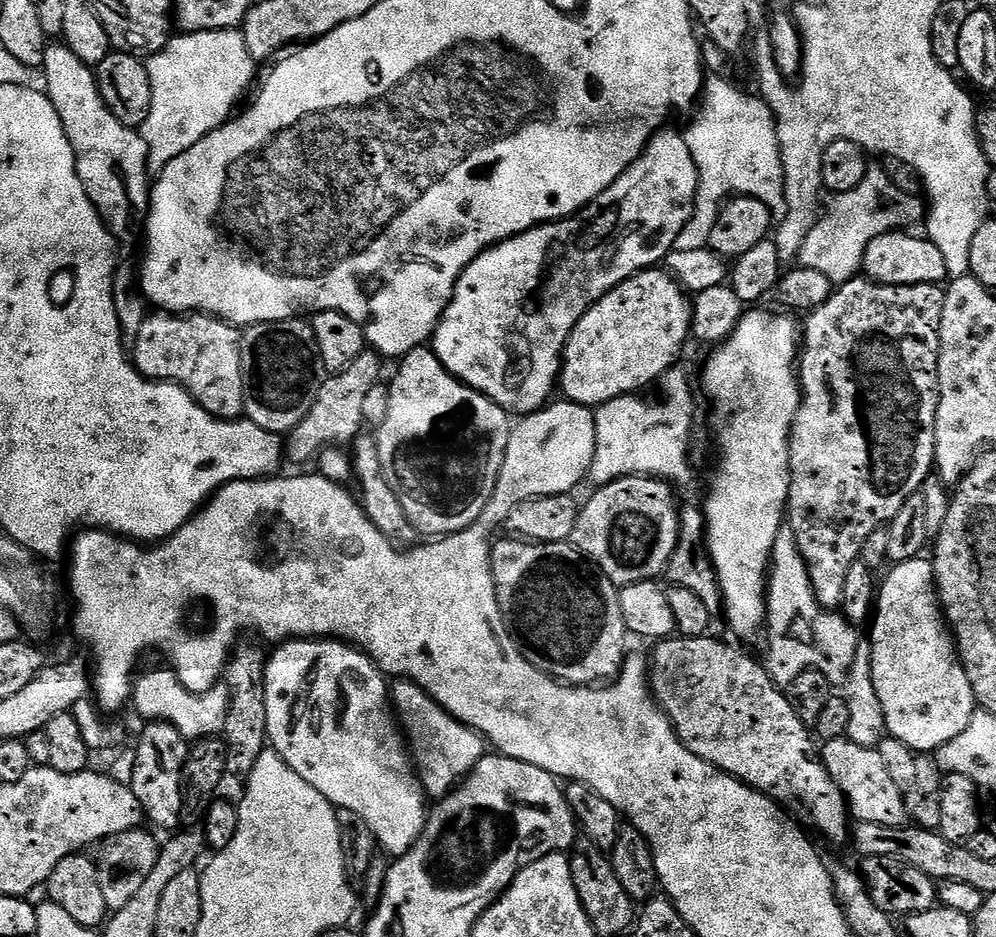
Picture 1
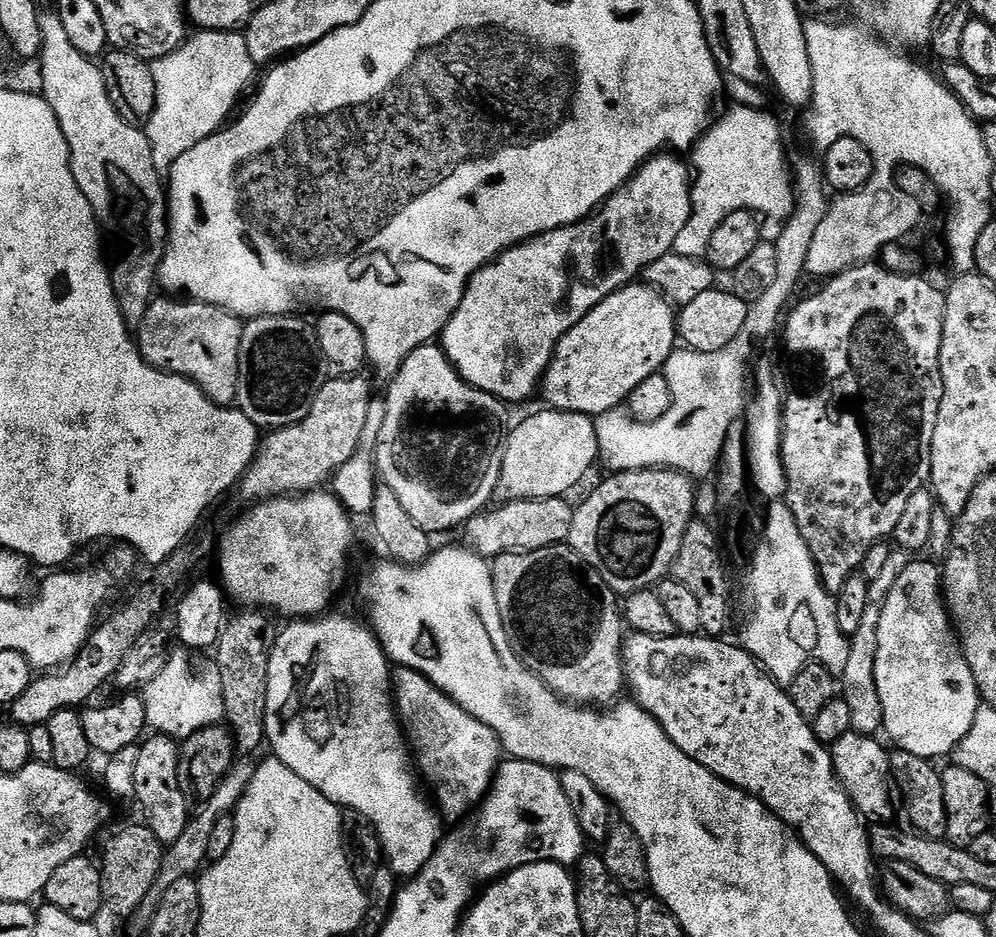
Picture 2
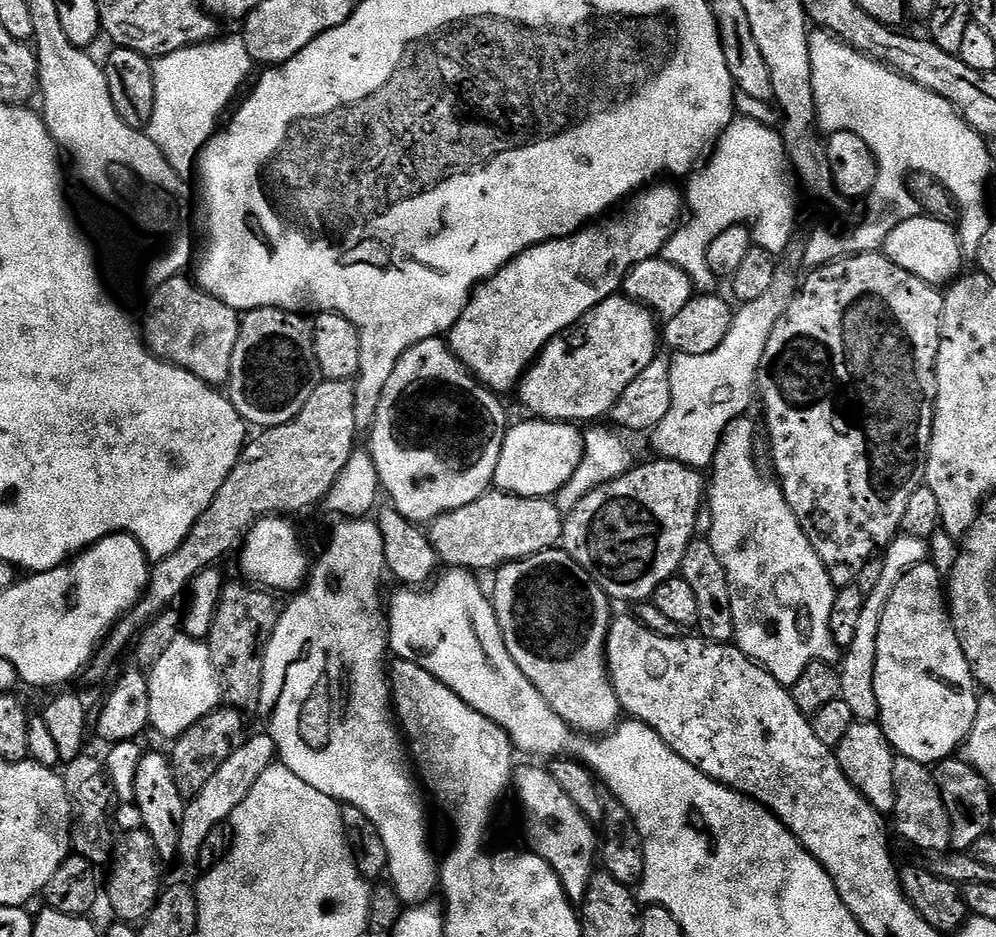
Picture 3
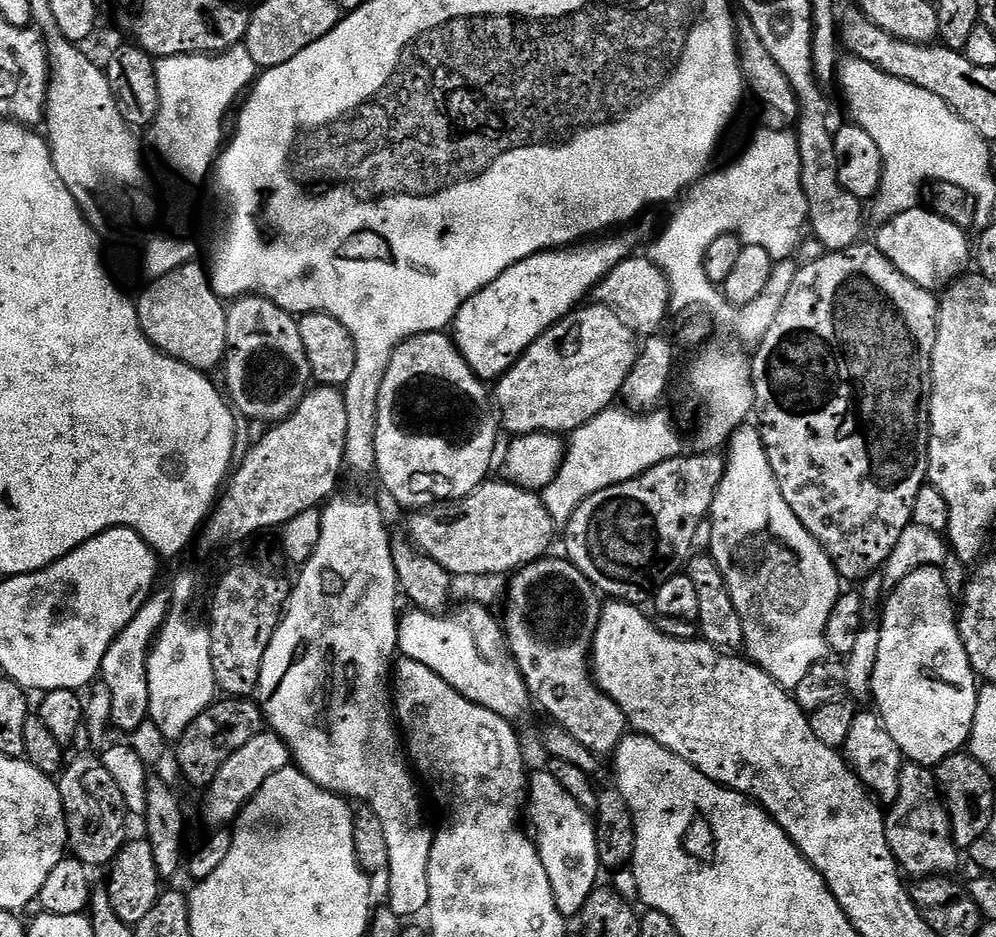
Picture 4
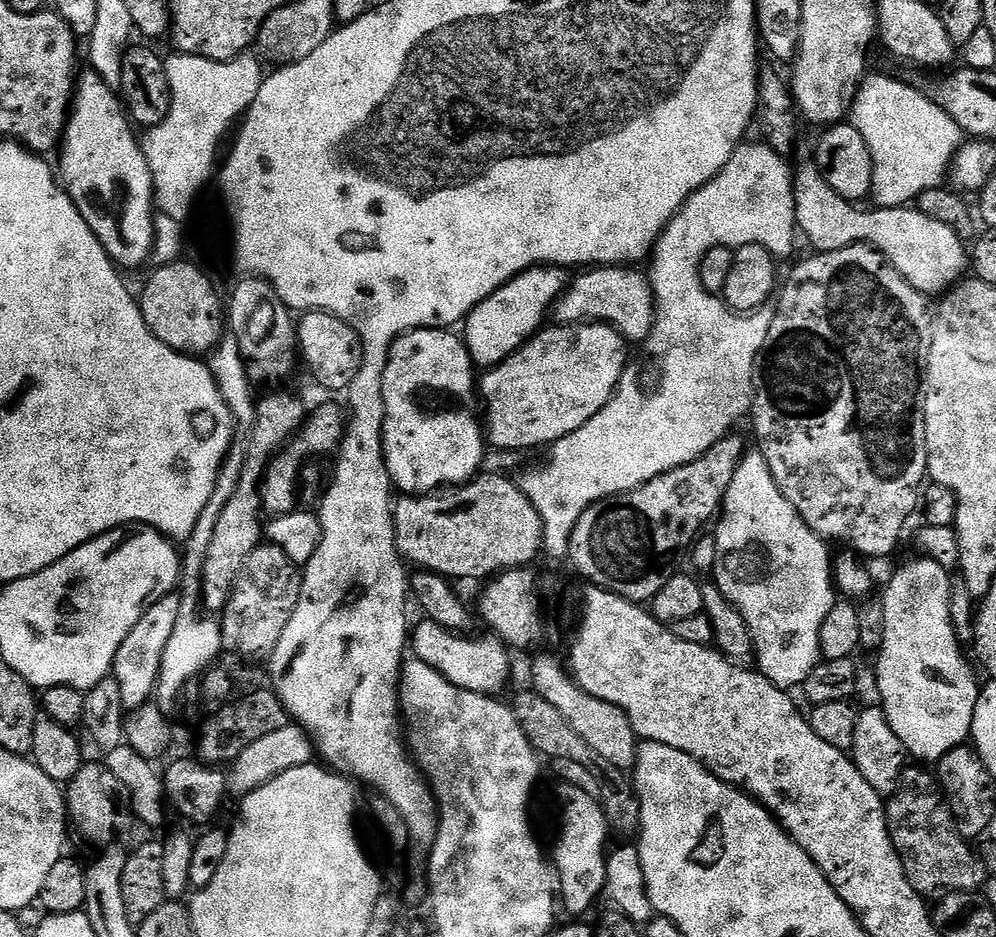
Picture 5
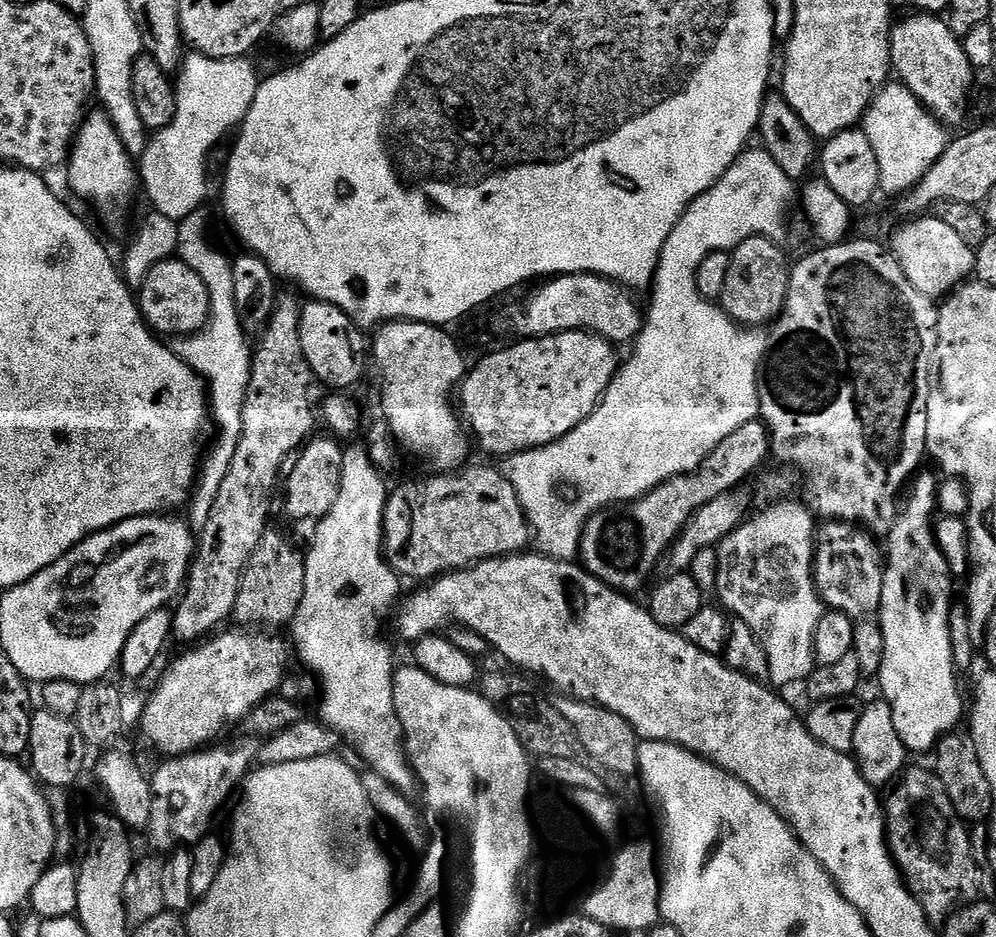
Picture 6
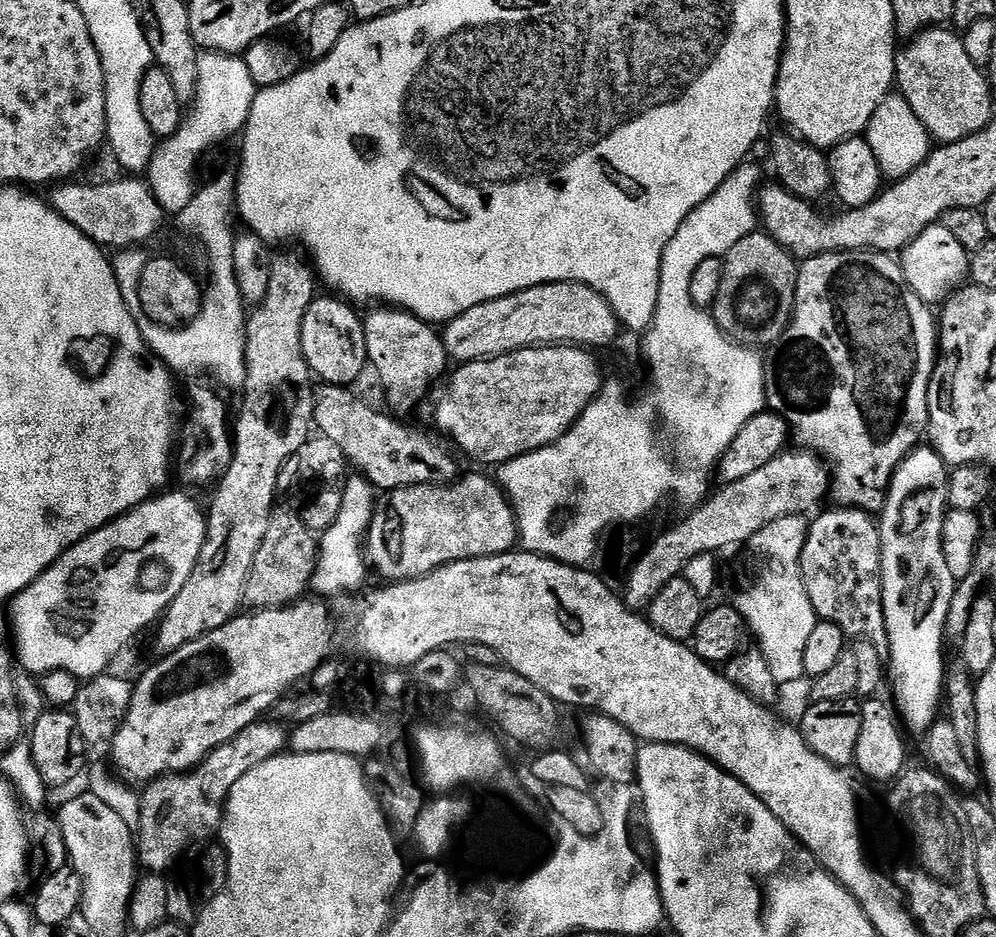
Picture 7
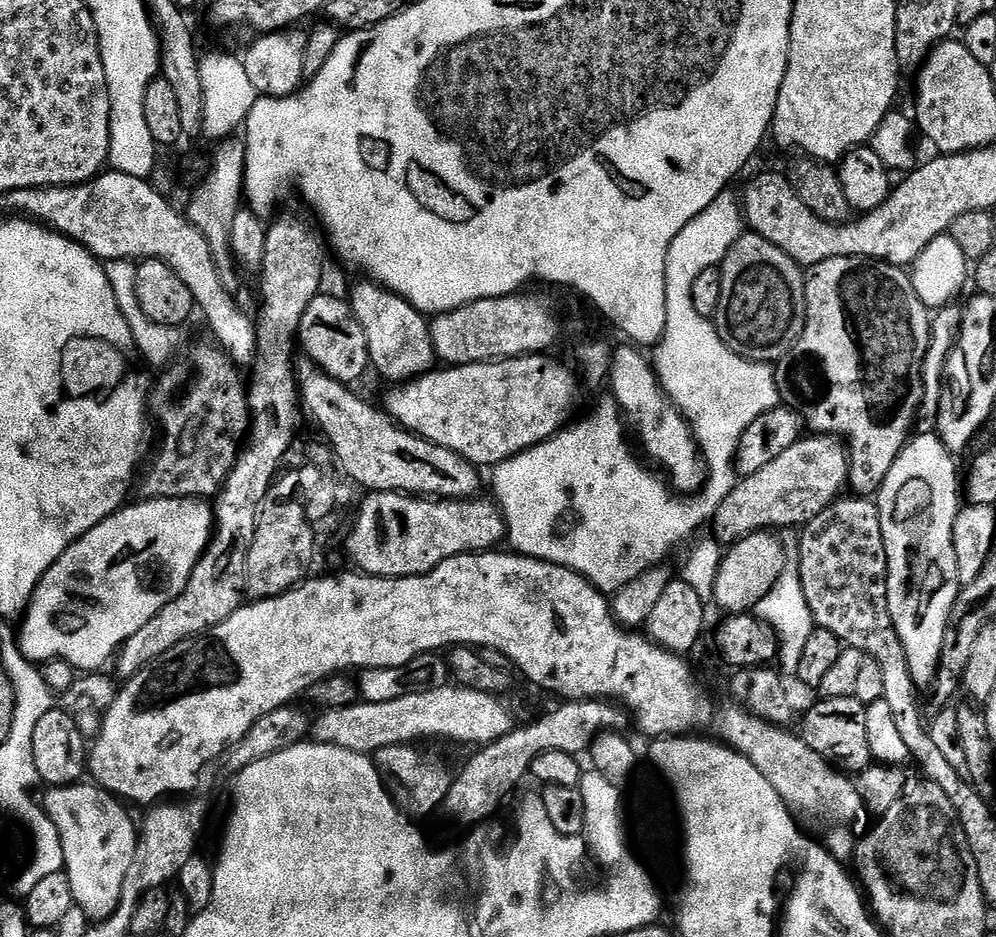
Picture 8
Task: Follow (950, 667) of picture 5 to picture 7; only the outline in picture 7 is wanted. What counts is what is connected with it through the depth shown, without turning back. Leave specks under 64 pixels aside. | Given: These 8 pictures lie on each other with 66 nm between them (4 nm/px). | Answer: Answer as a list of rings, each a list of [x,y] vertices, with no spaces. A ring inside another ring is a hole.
[[[917,446],[892,475],[878,516],[890,684],[892,680],[896,687],[895,707],[902,717],[903,727],[919,734],[927,733],[936,723],[945,699],[944,632],[948,628],[958,583],[950,574],[943,553],[944,519],[949,511],[949,471],[949,465],[935,448]]]

